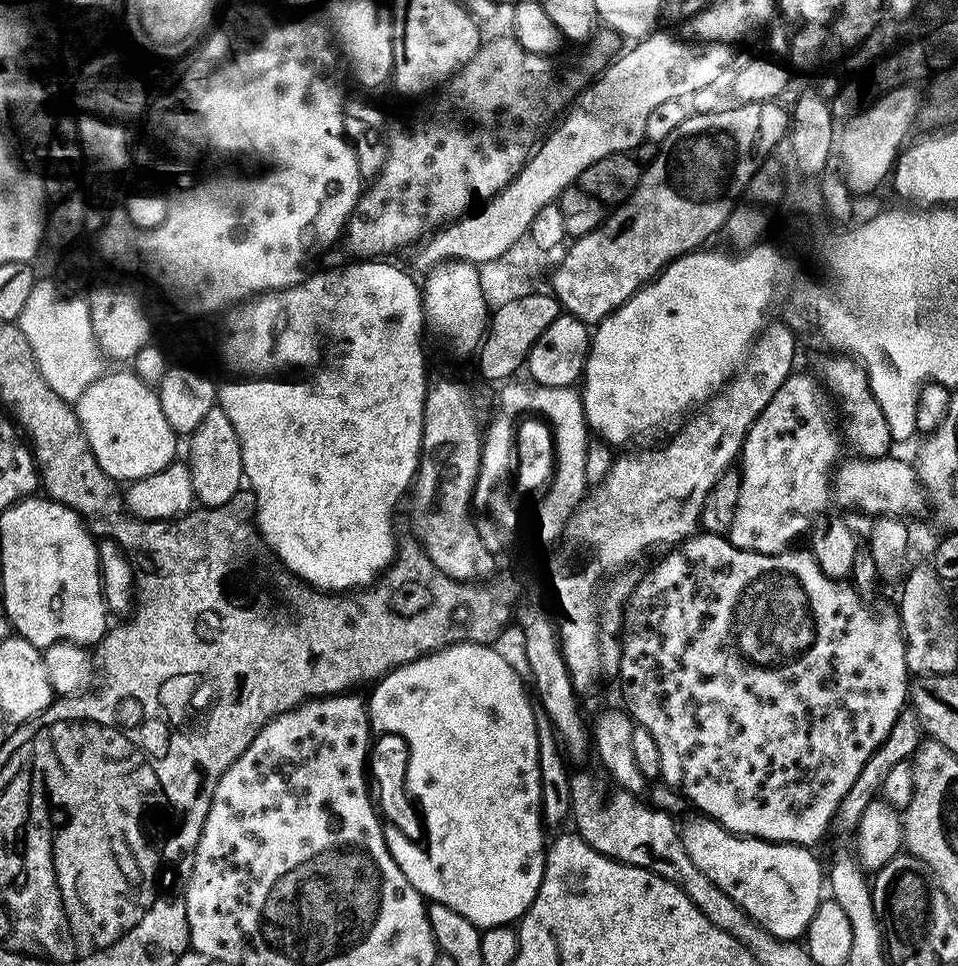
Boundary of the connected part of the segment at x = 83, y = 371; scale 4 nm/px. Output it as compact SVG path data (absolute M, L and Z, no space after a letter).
M52 280L45 284L43 281L42 291L33 294L30 302L26 302L26 310L22 310L18 323L26 334L26 342L30 342L30 350L34 350L40 372L54 394L58 394L63 400L75 402L94 381L100 379L105 371L106 360L90 322L87 299L83 295L80 297L80 294L64 296L65 289L57 284Z

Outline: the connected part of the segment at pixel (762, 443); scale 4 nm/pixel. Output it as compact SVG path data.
M793 371L792 375L778 386L778 394L770 398L762 414L750 426L744 439L744 446L738 457L740 493L738 506L734 510L734 522L727 537L736 548L747 552L783 552L791 540L811 529L814 521L825 511L824 508L834 496L833 472L841 459L840 442L842 432L832 421L834 404L823 383L808 372Z

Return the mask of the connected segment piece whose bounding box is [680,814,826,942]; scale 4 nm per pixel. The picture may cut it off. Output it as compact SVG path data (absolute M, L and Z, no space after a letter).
M696 814L693 815L693 817L693 820L686 821L680 828L680 837L686 846L686 852L690 854L690 862L694 862L694 866L698 866L698 870L702 870L702 874L706 874L706 878L713 880L724 892L732 893L732 895L736 897L736 901L738 901L742 906L744 912L748 913L753 920L758 921L759 924L762 925L770 934L774 934L780 940L790 940L793 942L799 941L801 937L807 933L810 922L814 918L814 914L820 905L820 901L822 899L820 887L823 889L826 884L825 873L823 871L820 873L820 864L816 861L815 854L812 853L815 851L813 851L811 847L801 846L798 844L773 844L770 840L758 840L751 836L737 836L736 833L726 830L721 826L721 824L719 824L719 822L710 819L709 816Z

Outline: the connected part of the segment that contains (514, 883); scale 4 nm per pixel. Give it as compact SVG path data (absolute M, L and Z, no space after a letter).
M449 644L446 648L438 648L420 657L419 660L394 668L387 676L380 677L372 697L367 697L368 723L372 728L392 728L392 732L404 732L408 740L412 740L412 772L408 772L408 784L412 784L412 792L420 796L420 804L424 804L424 812L428 812L428 828L432 828L432 849L430 858L405 858L400 845L391 845L392 856L398 866L406 874L406 878L420 891L425 901L450 906L450 910L458 910L462 918L470 918L474 926L482 930L494 926L515 925L520 917L534 902L544 877L544 858L546 855L546 825L540 811L540 767L538 766L538 734L535 730L534 704L528 701L530 692L524 689L516 668L492 644Z

